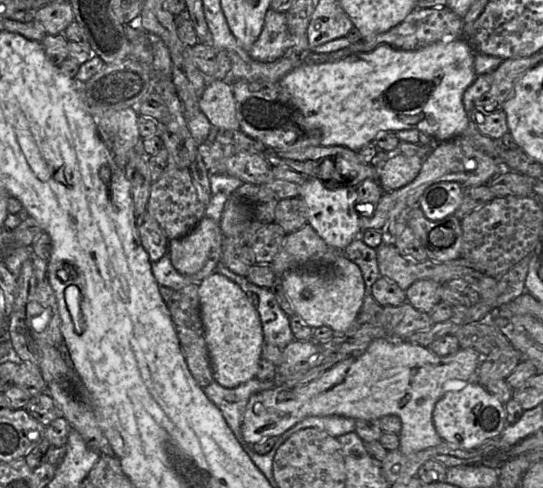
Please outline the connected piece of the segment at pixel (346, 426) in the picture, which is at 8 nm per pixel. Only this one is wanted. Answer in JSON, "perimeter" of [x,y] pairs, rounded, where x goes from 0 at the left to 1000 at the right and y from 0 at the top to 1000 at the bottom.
{"perimeter":[[[622,850],[569,852],[527,881],[517,893],[512,893],[503,918],[495,926],[501,926],[506,916],[516,916],[516,910],[523,908],[538,889],[562,877],[584,877],[610,893],[622,895],[654,883],[654,869],[656,861],[645,855]]]}

